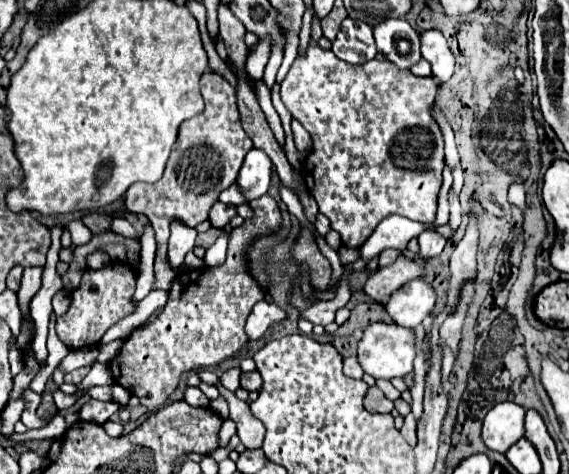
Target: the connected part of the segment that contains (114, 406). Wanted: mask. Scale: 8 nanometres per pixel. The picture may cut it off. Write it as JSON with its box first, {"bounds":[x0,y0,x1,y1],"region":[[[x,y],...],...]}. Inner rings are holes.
{"bounds":[79,399,121,425],"region":[[[91,399],[89,403],[85,403],[79,411],[79,419],[81,421],[93,421],[93,423],[99,423],[101,425],[101,417],[109,419],[115,411],[119,411],[121,405],[117,401],[107,401],[107,403],[97,403],[95,399]]]}

